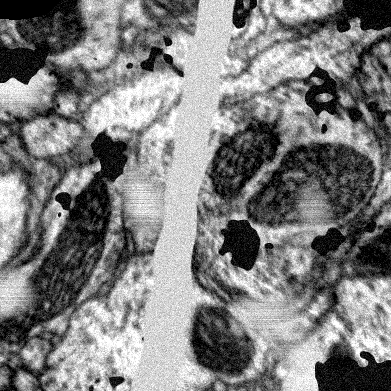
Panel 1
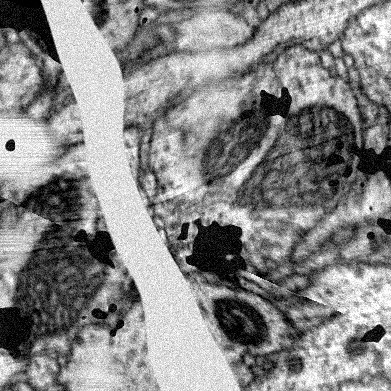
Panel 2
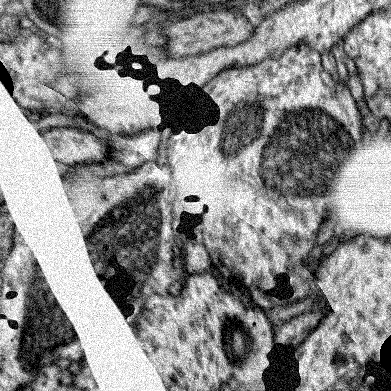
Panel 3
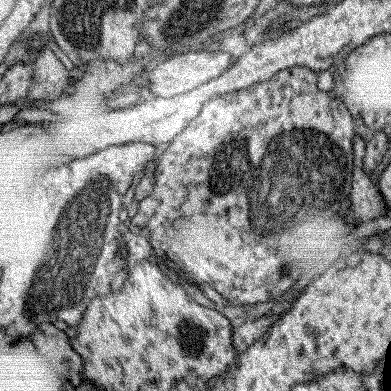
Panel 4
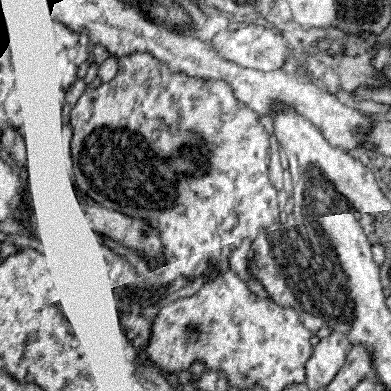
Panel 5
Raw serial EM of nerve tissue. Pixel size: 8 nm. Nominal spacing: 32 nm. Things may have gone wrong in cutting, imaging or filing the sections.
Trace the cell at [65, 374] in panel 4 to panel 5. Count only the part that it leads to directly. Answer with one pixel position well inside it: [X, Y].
[326, 359]

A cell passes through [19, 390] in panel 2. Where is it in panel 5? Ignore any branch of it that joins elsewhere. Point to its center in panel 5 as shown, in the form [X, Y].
[358, 364]

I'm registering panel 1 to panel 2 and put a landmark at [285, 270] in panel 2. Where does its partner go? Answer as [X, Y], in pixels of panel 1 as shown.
[309, 291]

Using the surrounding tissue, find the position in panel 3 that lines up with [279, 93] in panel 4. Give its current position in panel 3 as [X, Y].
[289, 70]

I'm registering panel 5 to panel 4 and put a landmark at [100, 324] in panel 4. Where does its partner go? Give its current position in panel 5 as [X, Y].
[288, 329]

